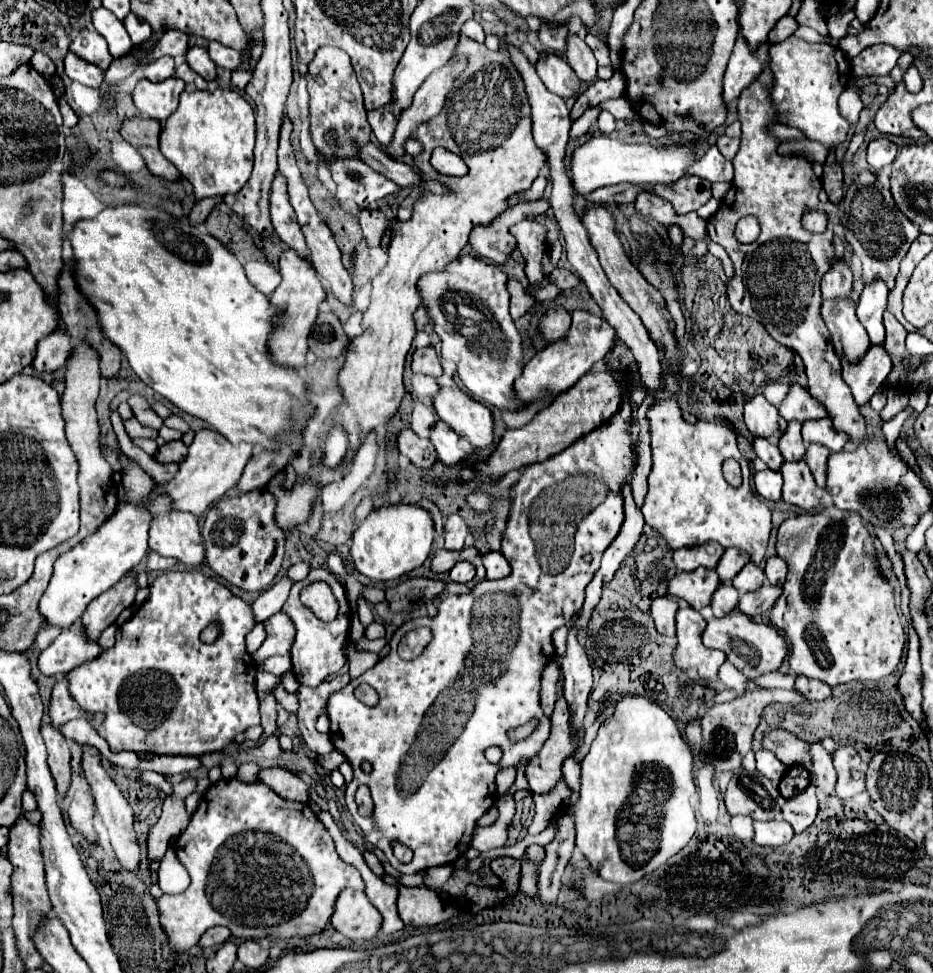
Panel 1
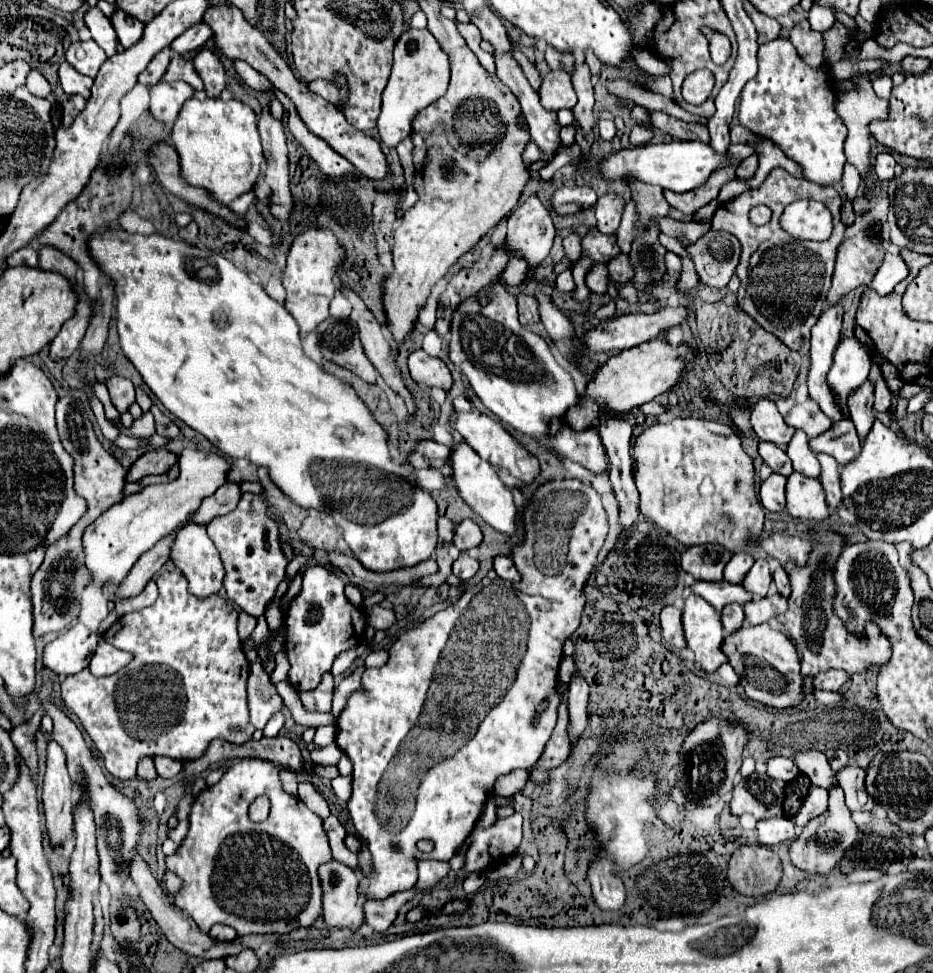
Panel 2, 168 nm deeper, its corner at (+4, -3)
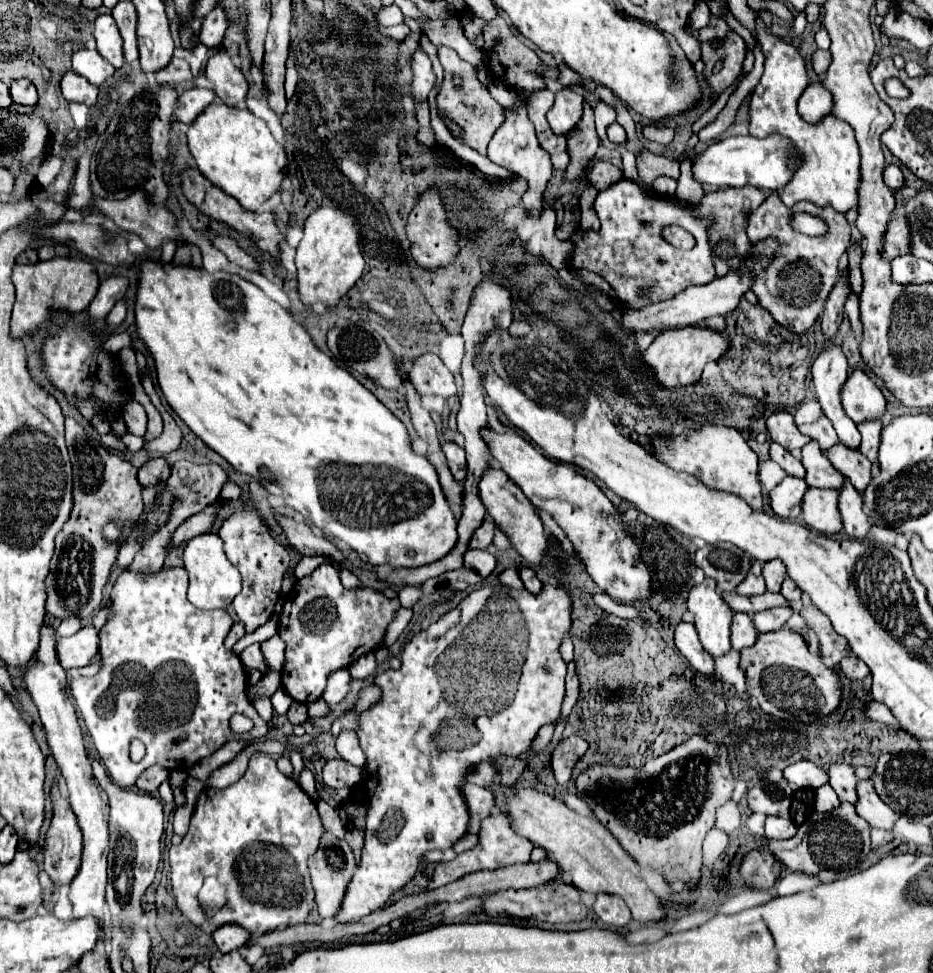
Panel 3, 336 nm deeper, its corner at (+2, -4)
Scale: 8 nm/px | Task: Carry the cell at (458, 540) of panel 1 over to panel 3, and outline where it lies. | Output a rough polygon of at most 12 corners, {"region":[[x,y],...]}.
{"region":[[484,519],[474,530],[468,550],[484,550],[492,544],[494,522]]}

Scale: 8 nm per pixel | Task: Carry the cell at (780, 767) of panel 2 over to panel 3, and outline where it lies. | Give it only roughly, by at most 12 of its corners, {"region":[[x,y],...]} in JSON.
{"region":[[794,762],[784,778],[800,788],[826,784],[826,770],[812,762]]}

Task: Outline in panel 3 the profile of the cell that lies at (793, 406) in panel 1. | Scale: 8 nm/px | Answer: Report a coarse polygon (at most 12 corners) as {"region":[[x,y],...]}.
{"region":[[826,416],[802,424],[802,434],[814,438],[826,452],[838,436]]}

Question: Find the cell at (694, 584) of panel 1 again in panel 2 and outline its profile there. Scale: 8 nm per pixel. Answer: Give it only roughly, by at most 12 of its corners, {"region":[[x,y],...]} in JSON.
{"region":[[698,581],[692,591],[716,611],[754,601],[742,585]]}

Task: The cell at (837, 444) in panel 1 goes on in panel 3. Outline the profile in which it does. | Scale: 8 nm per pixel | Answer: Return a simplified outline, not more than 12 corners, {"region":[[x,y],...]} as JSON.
{"region":[[838,442],[826,458],[854,488],[870,484],[872,462],[860,450]]}

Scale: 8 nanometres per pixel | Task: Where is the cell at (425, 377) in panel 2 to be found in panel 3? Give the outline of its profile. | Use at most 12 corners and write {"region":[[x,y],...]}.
{"region":[[436,354],[414,360],[410,380],[424,394],[456,396],[454,374]]}

